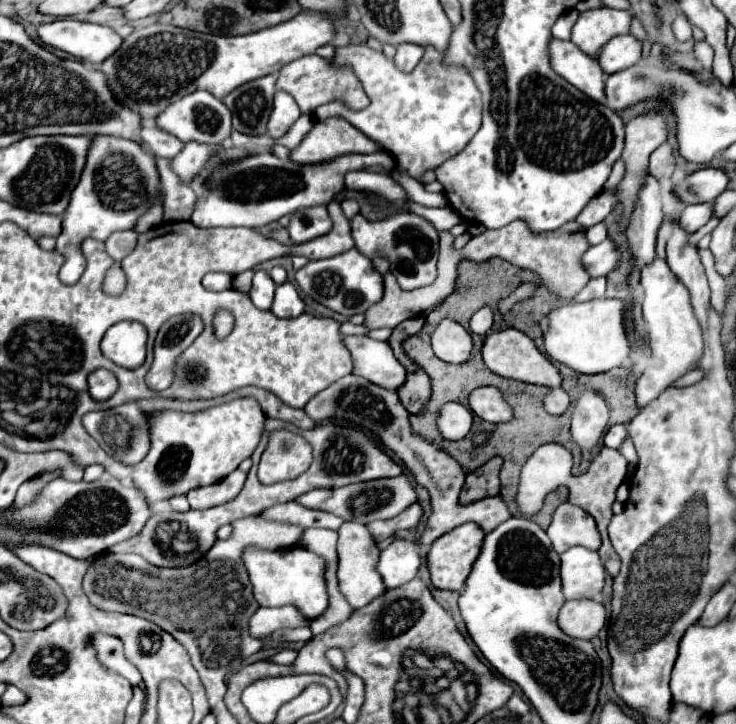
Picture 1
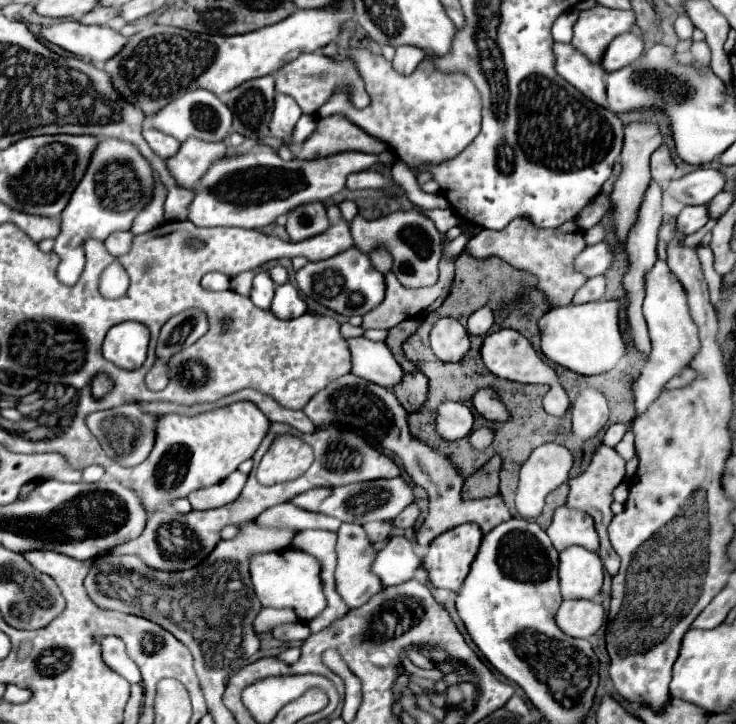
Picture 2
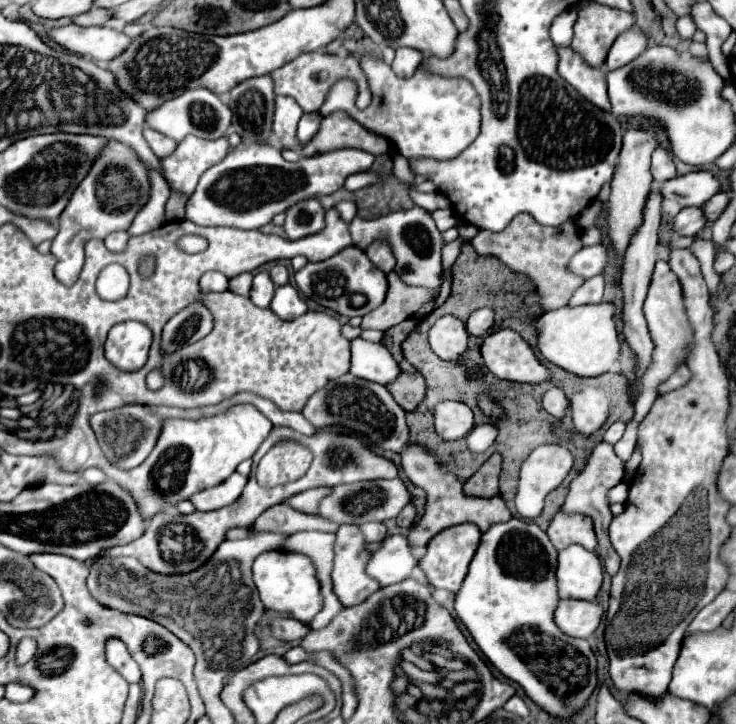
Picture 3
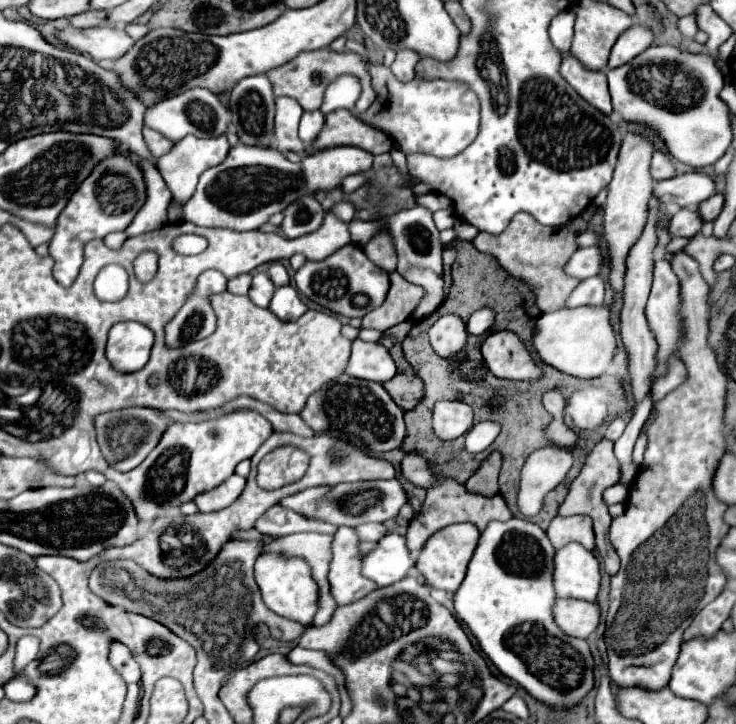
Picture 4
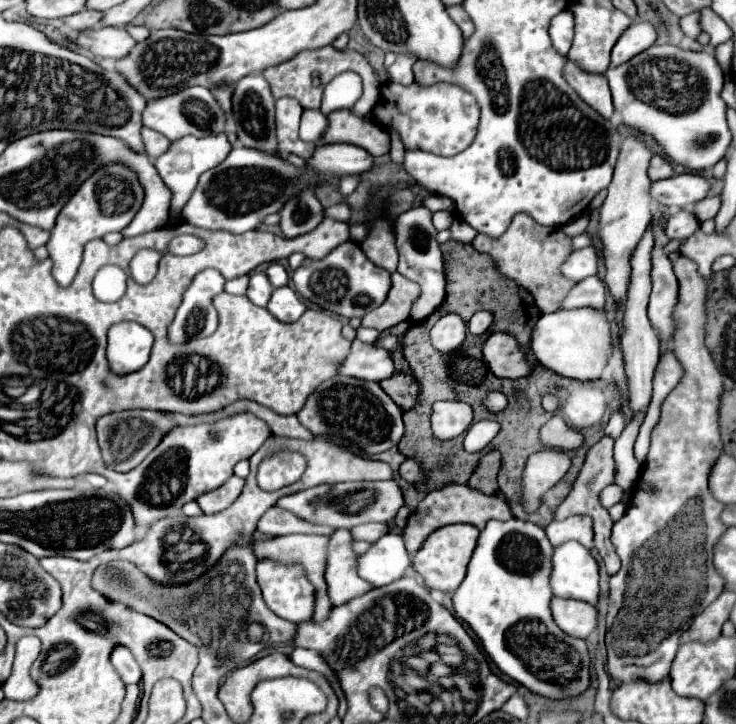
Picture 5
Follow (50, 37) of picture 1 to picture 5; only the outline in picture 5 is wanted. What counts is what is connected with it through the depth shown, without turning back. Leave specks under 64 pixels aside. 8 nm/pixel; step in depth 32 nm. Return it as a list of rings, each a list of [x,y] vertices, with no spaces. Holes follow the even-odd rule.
[[[112,26],[84,30],[78,32],[76,36],[70,34],[68,40],[80,48],[90,50],[94,56],[100,58],[122,58],[136,44],[136,40],[124,28],[112,28]]]

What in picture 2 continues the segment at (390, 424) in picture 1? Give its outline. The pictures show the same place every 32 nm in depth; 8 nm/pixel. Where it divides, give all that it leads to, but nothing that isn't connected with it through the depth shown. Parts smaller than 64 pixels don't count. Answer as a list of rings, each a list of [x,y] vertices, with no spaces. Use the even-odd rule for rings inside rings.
[[[346,374],[334,382],[330,382],[324,390],[312,396],[312,400],[306,404],[306,416],[316,424],[338,424],[344,428],[360,430],[374,438],[380,448],[396,452],[400,456],[404,470],[414,480],[414,484],[422,486],[430,496],[430,514],[426,516],[420,532],[414,536],[414,540],[420,546],[428,546],[436,536],[444,534],[446,530],[452,530],[464,522],[476,522],[482,532],[490,532],[496,524],[506,522],[510,518],[510,512],[502,500],[502,496],[496,495],[479,500],[462,500],[462,476],[458,468],[448,460],[448,456],[440,454],[432,446],[424,444],[422,440],[414,438],[408,428],[408,412],[402,408],[402,404],[396,400],[394,392],[382,386],[376,386],[364,378],[356,378],[354,374]]]

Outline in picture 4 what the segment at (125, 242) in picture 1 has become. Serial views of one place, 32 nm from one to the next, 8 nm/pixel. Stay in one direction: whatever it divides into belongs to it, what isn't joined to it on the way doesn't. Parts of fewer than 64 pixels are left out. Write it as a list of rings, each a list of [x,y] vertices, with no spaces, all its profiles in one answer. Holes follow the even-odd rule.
[[[112,232],[112,234],[108,234],[106,238],[104,238],[104,242],[106,242],[106,246],[108,248],[112,248],[112,250],[118,250],[118,248],[122,248],[122,244],[126,242],[126,234],[124,232]]]

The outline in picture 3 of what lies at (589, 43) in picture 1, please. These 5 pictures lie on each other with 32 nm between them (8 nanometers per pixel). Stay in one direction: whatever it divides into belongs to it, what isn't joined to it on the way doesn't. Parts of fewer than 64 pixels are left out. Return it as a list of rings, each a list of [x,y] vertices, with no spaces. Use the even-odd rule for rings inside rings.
[[[588,4],[578,8],[578,20],[574,24],[572,48],[590,66],[602,66],[610,44],[626,30],[634,26],[630,12],[614,10],[600,4]]]

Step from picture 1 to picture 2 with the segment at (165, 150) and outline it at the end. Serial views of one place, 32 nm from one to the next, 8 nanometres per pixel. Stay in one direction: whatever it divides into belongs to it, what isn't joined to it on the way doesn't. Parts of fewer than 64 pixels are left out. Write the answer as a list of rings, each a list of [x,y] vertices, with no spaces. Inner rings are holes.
[[[144,128],[142,136],[148,142],[148,146],[154,150],[154,154],[158,154],[160,158],[170,158],[180,148],[180,142],[176,142],[172,136],[164,132],[158,132],[156,128]]]

